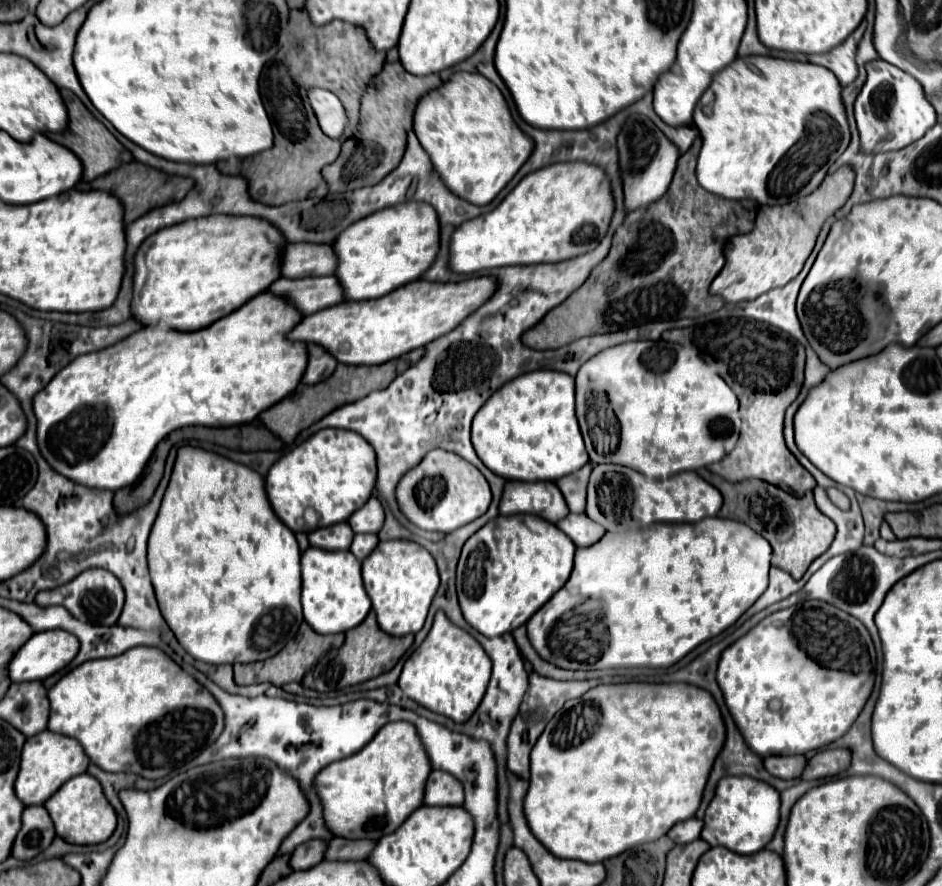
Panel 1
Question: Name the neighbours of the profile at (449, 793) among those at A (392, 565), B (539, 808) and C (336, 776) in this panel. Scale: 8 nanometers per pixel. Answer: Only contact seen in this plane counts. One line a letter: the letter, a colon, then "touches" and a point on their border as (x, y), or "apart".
A: apart
B: apart
C: touches (424, 786)

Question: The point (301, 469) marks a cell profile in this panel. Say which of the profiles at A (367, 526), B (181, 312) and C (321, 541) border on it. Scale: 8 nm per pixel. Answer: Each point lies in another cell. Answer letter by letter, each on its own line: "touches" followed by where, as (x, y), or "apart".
A: touches (358, 508)
B: apart
C: touches (330, 525)

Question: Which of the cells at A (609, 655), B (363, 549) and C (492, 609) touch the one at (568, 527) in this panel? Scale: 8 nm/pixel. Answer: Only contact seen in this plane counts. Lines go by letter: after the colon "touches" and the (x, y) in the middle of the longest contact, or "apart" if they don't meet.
A: touches (592, 544)
B: apart
C: touches (566, 535)

